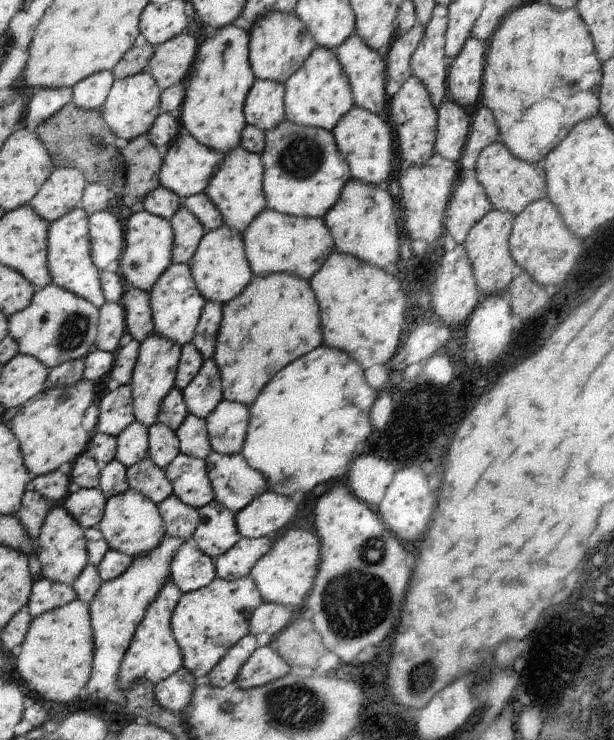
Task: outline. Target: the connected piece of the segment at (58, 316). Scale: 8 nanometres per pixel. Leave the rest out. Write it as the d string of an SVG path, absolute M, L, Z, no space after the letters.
M55 283L50 284L49 287L38 288L30 306L8 317L8 320L10 335L18 340L20 353L38 358L50 369L65 364L67 361L85 359L94 348L115 354L120 349L119 342L123 334L128 332L126 310L122 304L107 301L98 309L90 300L66 288L61 288Z

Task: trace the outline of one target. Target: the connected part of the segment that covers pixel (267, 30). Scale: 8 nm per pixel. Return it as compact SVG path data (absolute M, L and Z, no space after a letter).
M275 11L263 15L253 23L250 33L250 61L257 79L271 79L286 83L318 47L315 35L300 16L293 13Z

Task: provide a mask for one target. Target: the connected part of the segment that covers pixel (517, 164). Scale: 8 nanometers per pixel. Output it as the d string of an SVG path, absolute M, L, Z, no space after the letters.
M501 141L487 146L479 155L478 167L473 173L483 185L495 209L521 214L529 204L548 198L547 173L539 163L528 163L517 158Z

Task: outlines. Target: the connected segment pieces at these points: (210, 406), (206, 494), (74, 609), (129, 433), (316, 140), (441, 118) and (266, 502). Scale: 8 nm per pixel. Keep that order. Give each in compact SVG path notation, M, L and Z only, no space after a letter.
M207 359L193 383L184 390L187 408L191 415L206 419L225 398L223 372L216 360Z
M181 452L166 468L174 486L174 494L195 508L203 508L216 500L206 459L198 459Z
M81 599L32 620L24 643L20 646L16 668L30 688L47 700L69 704L85 694L94 671L94 628L90 605Z
M136 420L118 436L116 459L125 466L133 467L149 456L149 450L150 427Z
M283 121L266 132L262 154L264 189L271 209L305 218L324 218L353 178L346 156L339 150L334 132Z
M449 99L438 109L438 136L435 152L459 164L467 144L472 120L468 109Z
M266 492L236 513L239 532L248 539L258 539L271 532L292 528L297 504L287 495Z

